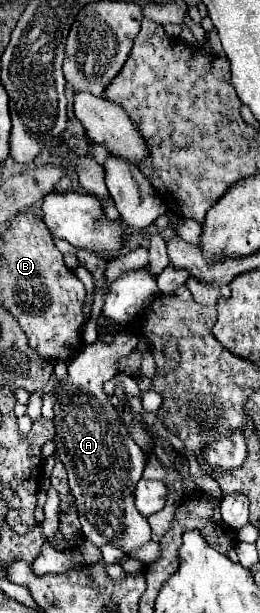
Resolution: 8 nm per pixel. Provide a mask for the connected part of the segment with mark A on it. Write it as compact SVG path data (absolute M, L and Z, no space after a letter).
M118 333L112 343L106 341L94 341L78 349L74 357L68 359L68 375L62 383L54 387L54 443L56 443L56 457L64 463L68 471L68 483L76 499L78 507L78 519L82 525L84 540L90 541L97 547L106 543L112 543L116 547L122 547L126 553L134 547L140 547L150 541L150 525L148 519L138 513L134 507L134 485L142 477L146 453L130 439L128 429L124 427L122 417L118 415L118 409L110 403L110 397L102 391L102 385L112 379L118 369L116 361L120 357L128 357L138 345L136 335L132 333Z

